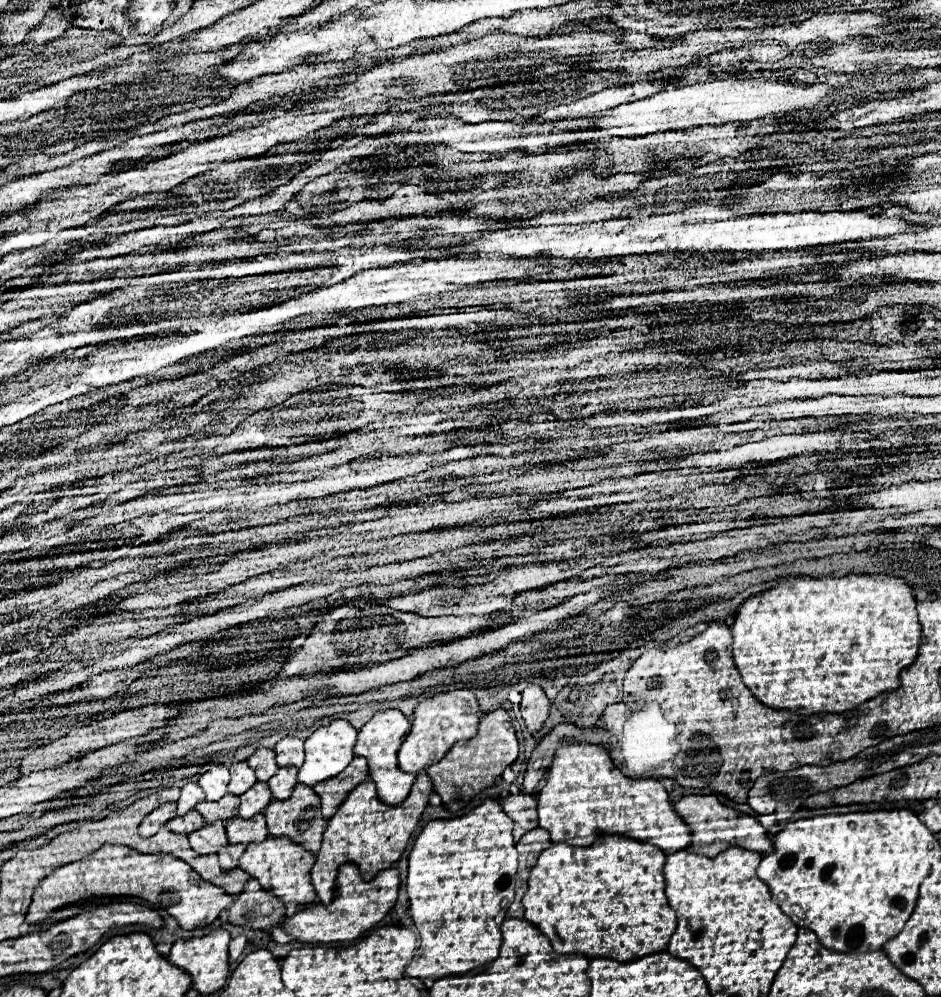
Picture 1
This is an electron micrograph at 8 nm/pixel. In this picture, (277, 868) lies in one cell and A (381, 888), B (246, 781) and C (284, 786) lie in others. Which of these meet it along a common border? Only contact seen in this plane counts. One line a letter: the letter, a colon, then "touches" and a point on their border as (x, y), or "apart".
A: touches (309, 905)
B: apart
C: apart

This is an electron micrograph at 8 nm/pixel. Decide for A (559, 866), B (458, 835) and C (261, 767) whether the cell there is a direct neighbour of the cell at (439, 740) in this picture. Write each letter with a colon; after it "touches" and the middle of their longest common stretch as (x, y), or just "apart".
A: apart
B: apart
C: apart

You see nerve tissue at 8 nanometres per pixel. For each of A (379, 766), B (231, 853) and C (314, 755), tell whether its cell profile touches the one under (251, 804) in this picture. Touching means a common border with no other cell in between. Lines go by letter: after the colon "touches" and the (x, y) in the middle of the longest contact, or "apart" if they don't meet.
A: apart
B: apart
C: apart

